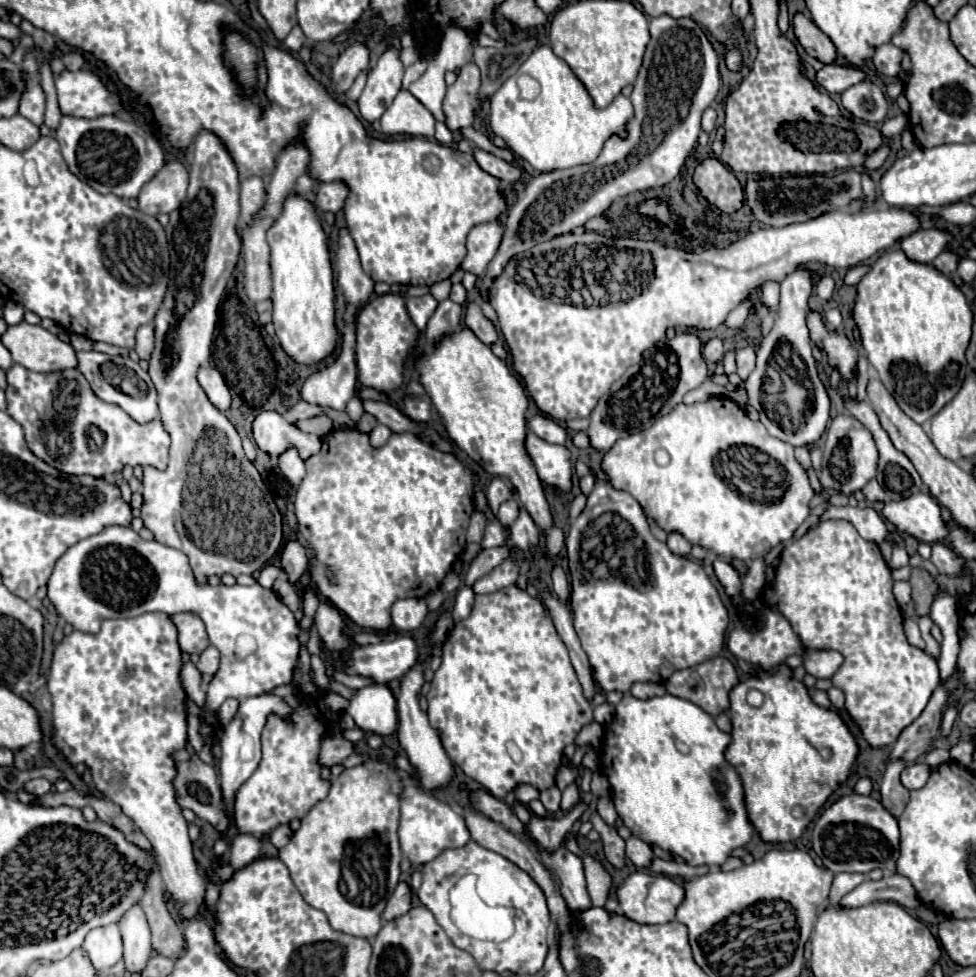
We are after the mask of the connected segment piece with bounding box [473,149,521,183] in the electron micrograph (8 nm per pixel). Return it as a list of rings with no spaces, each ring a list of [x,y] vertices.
[[[473,149],[473,155],[475,155],[475,161],[479,163],[479,167],[491,175],[495,175],[497,179],[505,181],[505,183],[515,183],[521,179],[521,169],[513,163],[507,163],[483,149]]]

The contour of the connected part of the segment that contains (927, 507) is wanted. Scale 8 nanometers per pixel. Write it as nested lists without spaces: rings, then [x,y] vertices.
[[[915,493],[901,501],[887,501],[881,513],[899,533],[907,533],[917,541],[935,543],[945,539],[949,533],[941,519],[939,505],[927,493]]]

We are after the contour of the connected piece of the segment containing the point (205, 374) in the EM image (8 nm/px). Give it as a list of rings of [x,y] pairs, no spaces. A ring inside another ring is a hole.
[[[203,365],[197,373],[197,381],[201,383],[201,387],[205,389],[207,397],[211,399],[211,403],[221,409],[221,411],[227,411],[229,405],[231,405],[231,395],[229,395],[229,389],[225,385],[225,379],[223,375],[213,367],[213,365]]]

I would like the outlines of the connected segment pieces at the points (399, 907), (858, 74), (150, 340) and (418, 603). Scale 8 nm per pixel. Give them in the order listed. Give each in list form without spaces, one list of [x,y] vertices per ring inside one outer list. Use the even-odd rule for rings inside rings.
[[[399,883],[395,893],[391,895],[387,907],[385,907],[385,913],[383,913],[383,919],[389,921],[389,919],[395,919],[395,917],[401,917],[405,915],[409,909],[411,909],[411,899],[413,899],[413,893],[411,893],[411,887],[407,883]]]
[[[823,65],[815,75],[815,81],[829,93],[843,93],[847,87],[863,79],[865,79],[865,73],[861,69],[837,67],[837,65]]]
[[[143,325],[139,331],[137,331],[137,345],[135,345],[135,351],[141,359],[151,359],[151,353],[153,353],[153,347],[155,347],[155,335],[153,335],[153,325]]]
[[[397,599],[391,607],[393,627],[401,633],[407,633],[423,623],[427,615],[425,599]]]

